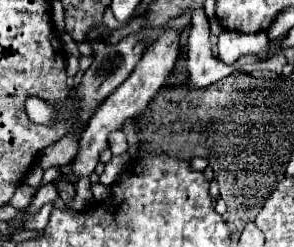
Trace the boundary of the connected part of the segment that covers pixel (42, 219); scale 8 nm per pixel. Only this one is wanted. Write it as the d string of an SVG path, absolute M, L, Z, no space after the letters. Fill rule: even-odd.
M49 203L43 206L41 211L34 216L30 216L24 222L24 228L26 230L43 230L49 222L49 216L53 209L53 203Z

